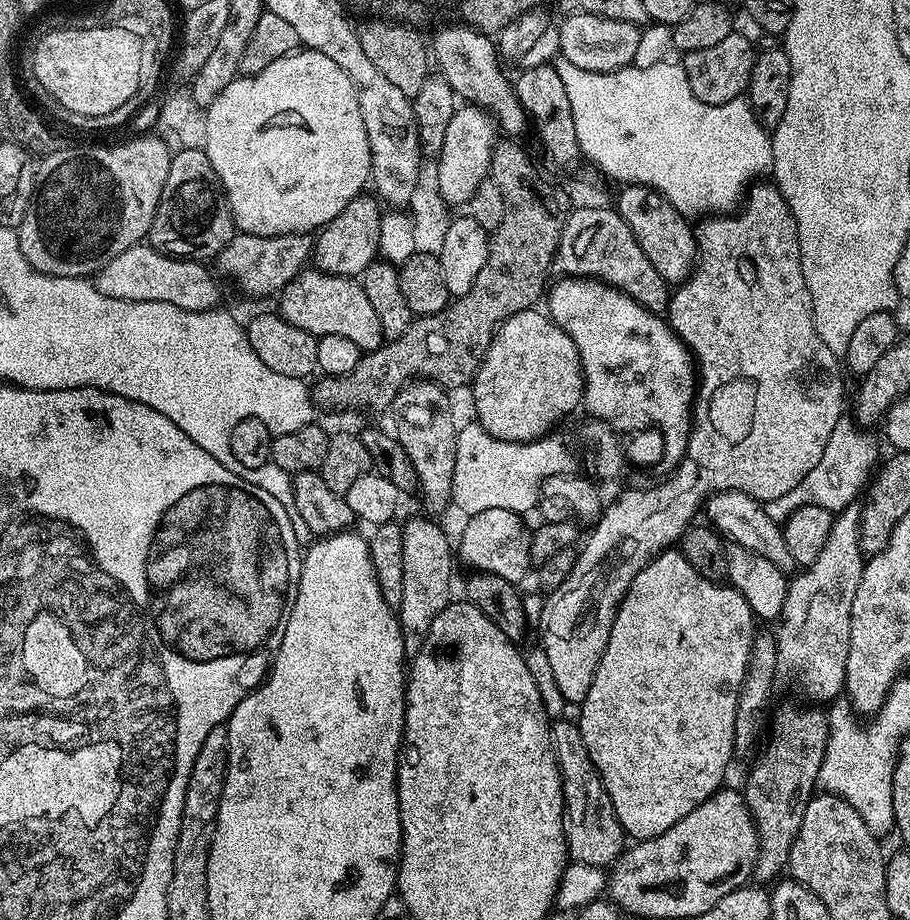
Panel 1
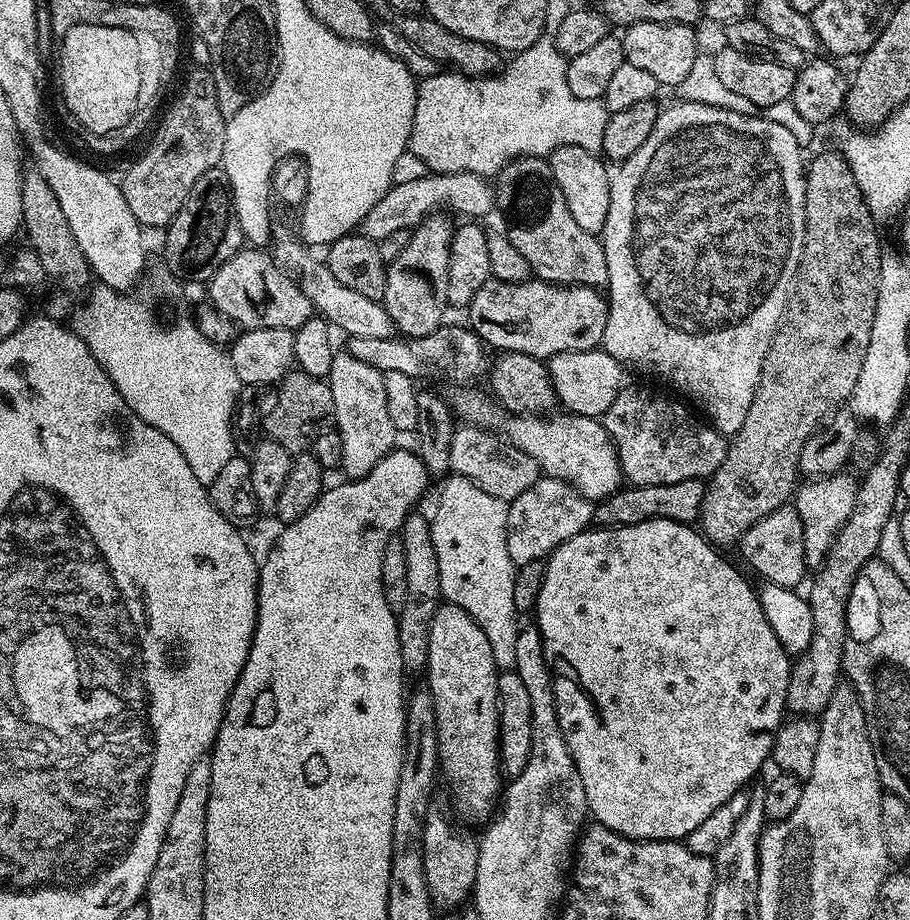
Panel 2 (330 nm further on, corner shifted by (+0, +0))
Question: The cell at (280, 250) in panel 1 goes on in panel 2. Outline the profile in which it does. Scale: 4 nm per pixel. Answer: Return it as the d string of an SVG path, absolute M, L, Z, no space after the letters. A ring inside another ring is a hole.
M441 172L414 178L410 182L393 184L382 198L374 205L374 210L362 218L359 235L377 242L390 237L396 230L411 230L428 216L447 210L449 213L461 212L464 218L480 218L497 203L498 196L493 185L478 174L469 172ZM444 208L449 208L444 209ZM452 211L452 212L451 212Z

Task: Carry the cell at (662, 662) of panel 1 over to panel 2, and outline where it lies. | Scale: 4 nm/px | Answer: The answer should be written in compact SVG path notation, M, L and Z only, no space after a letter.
M647 520L646 522L638 522L634 526L622 526L621 528L589 527L587 530L579 532L574 538L562 542L562 546L558 546L553 550L552 555L547 557L544 565L544 581L542 582L542 590L538 590L534 627L540 634L544 656L550 661L552 693L558 710L558 726L563 730L566 746L574 758L578 778L582 778L582 790L586 790L586 802L588 803L591 819L596 819L593 821L599 827L608 828L611 832L616 832L620 836L629 836L631 840L674 840L680 842L688 837L690 830L698 830L698 826L702 826L703 820L708 815L714 814L714 810L718 810L718 806L722 806L722 802L729 800L735 792L741 791L745 787L744 783L764 763L766 765L769 763L772 754L772 739L776 736L776 731L779 730L786 716L788 683L790 682L793 661L786 654L786 650L782 650L782 642L778 642L778 638L774 638L774 630L770 630L770 622L766 622L766 614L762 614L757 589L755 587L751 588L744 581L743 574L726 557L719 556L716 552L719 551L709 544L692 524L679 524L673 520Z

